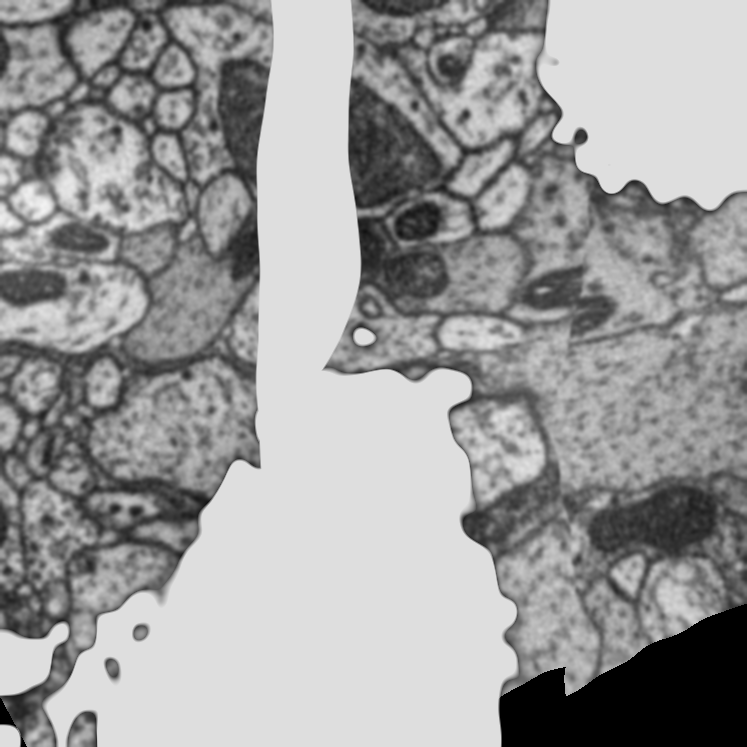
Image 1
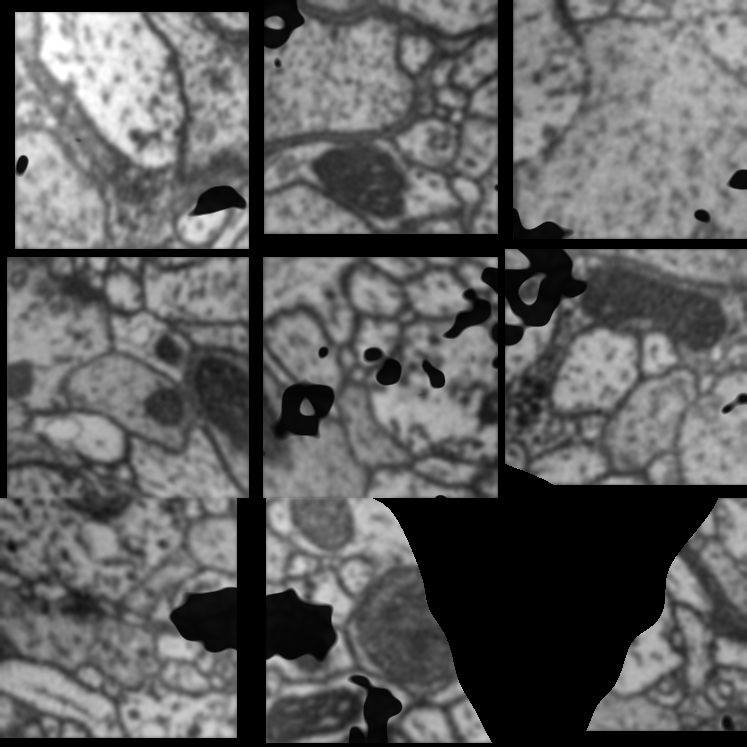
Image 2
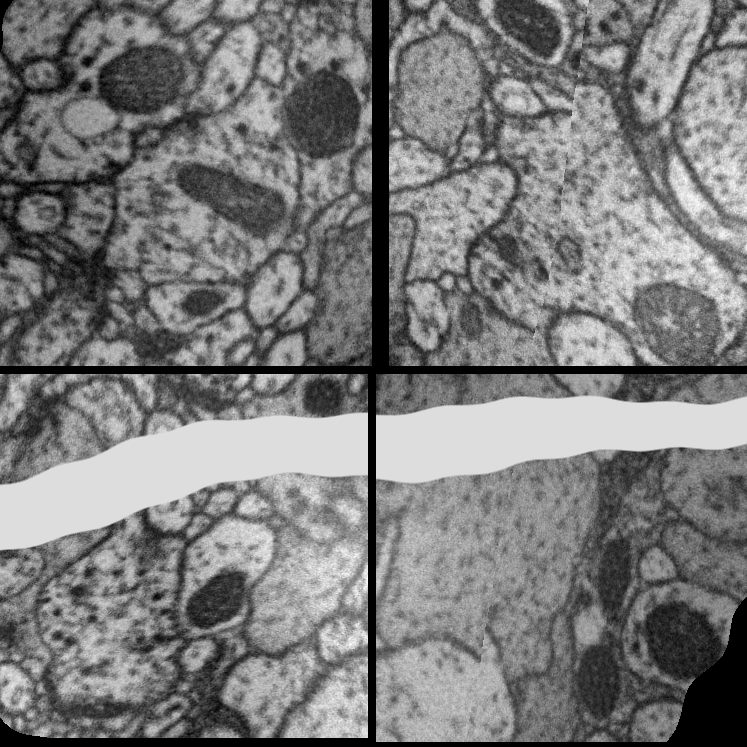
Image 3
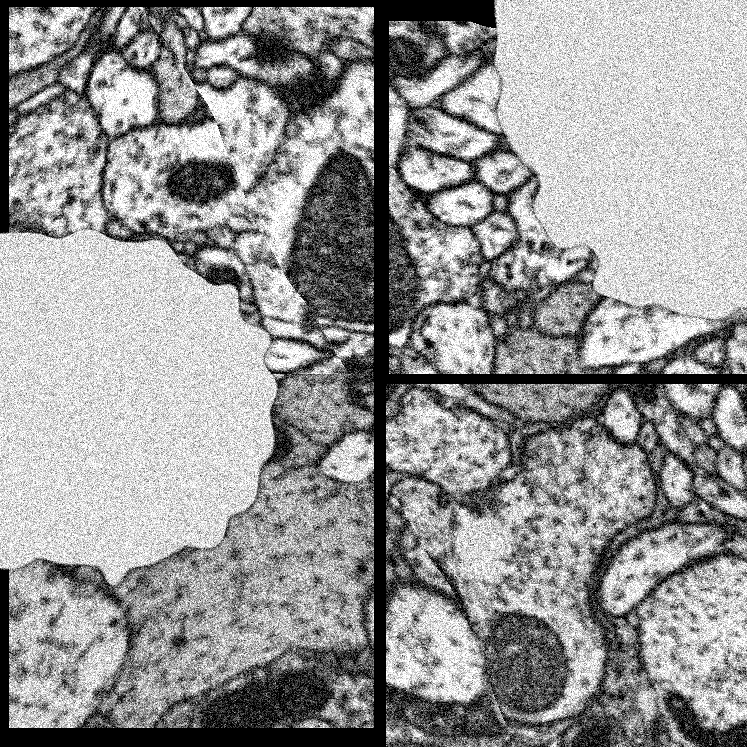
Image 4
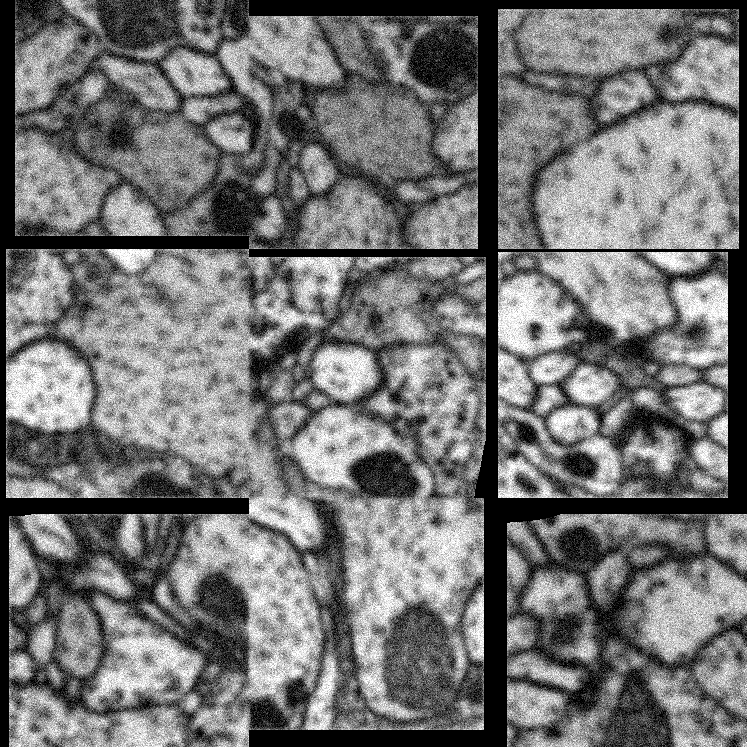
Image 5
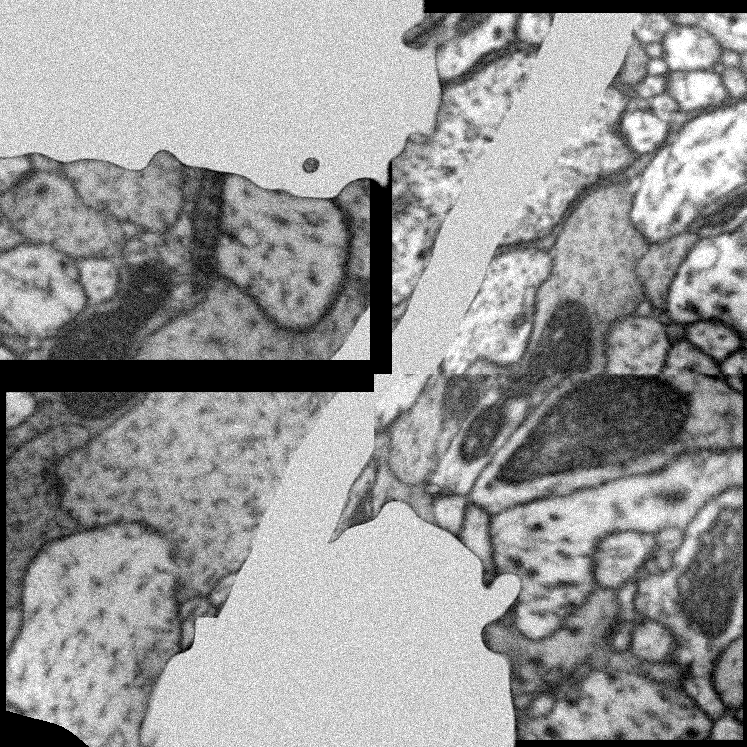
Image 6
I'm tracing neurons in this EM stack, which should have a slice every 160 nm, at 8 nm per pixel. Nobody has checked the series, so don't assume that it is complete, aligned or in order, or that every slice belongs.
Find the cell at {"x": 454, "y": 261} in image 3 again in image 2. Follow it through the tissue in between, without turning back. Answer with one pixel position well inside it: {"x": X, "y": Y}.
{"x": 198, "y": 487}

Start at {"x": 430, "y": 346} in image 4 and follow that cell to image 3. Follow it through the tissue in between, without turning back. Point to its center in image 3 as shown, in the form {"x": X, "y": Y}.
{"x": 412, "y": 162}

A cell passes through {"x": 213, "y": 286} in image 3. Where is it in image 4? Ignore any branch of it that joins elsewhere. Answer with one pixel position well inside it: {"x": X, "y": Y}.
{"x": 221, "y": 271}

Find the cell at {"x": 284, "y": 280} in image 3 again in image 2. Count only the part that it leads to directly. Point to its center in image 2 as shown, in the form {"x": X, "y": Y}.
{"x": 50, "y": 691}

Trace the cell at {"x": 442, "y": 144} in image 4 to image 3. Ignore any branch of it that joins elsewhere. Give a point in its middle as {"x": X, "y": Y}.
{"x": 195, "y": 4}

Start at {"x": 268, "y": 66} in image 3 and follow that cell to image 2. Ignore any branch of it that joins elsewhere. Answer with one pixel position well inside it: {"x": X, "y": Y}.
{"x": 377, "y": 339}

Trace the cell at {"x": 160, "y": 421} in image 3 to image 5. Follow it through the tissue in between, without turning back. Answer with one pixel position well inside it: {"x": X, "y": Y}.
{"x": 349, "y": 373}

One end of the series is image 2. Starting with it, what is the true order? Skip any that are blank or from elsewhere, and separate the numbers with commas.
2, 6, 1, 4, 5, 3

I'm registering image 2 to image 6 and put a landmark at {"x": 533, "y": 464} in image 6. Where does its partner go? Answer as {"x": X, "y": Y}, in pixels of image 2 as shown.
{"x": 201, "y": 296}

